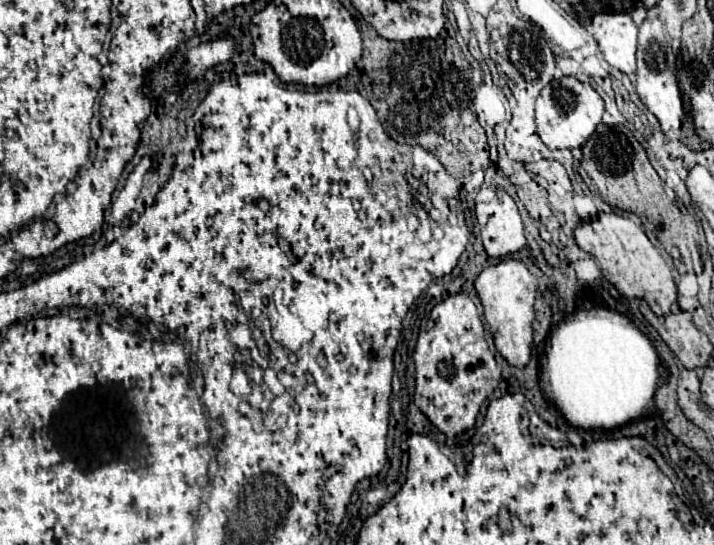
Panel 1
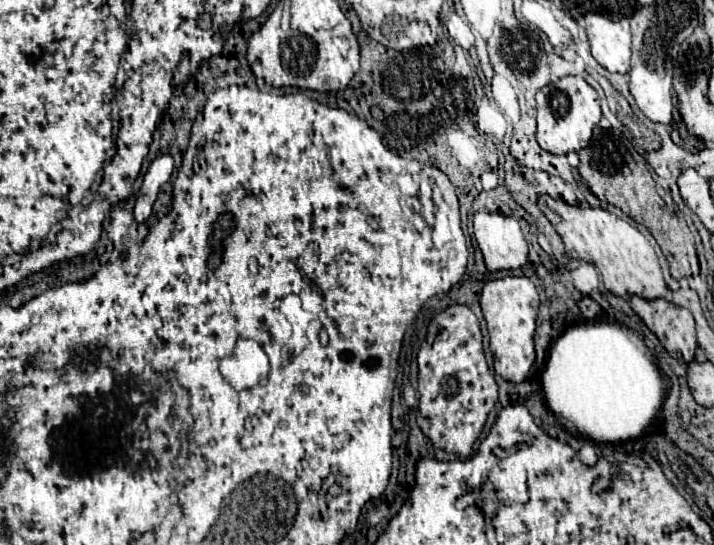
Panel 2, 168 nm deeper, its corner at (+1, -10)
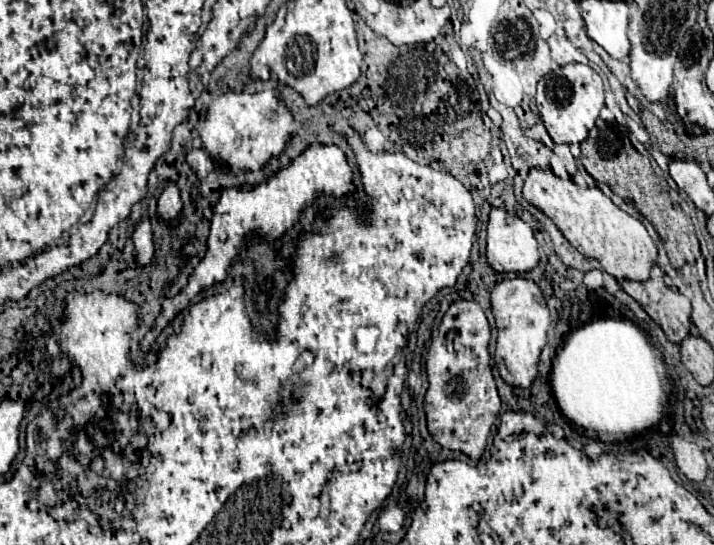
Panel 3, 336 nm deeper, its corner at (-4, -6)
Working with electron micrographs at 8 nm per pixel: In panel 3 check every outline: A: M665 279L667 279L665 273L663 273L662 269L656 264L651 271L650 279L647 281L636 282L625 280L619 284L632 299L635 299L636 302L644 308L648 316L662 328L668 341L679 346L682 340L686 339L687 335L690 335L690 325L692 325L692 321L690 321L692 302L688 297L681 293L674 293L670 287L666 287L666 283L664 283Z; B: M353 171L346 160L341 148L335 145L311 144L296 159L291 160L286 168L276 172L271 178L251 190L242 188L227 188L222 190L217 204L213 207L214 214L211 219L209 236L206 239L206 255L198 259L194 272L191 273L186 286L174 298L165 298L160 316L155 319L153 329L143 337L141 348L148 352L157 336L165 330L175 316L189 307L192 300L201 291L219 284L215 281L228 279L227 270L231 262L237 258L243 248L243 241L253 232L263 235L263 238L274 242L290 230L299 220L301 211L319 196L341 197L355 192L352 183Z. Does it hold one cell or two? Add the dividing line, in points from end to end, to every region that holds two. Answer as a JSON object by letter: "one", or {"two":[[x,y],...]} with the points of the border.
{"A":"one","B":"one"}

